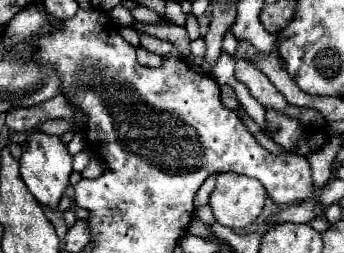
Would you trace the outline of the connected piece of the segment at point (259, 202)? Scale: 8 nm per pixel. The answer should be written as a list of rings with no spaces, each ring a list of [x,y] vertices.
[[[218,174],[216,186],[210,194],[210,206],[216,222],[232,230],[244,230],[250,226],[264,208],[266,190],[264,186],[242,174]]]

